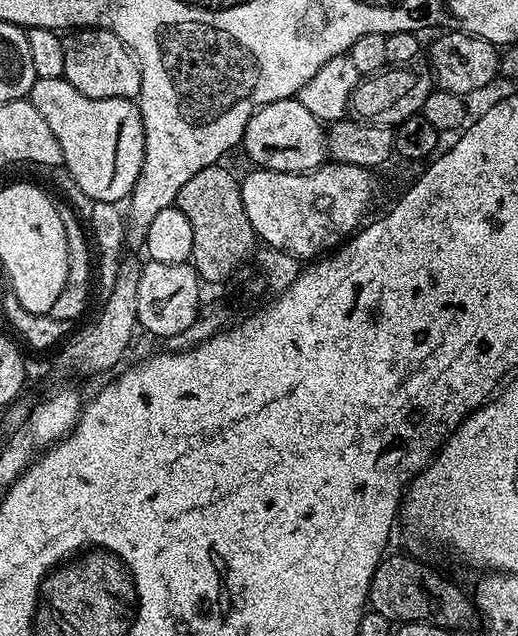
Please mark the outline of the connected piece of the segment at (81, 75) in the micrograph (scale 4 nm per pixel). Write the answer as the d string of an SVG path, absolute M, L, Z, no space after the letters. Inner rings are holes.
M80 27L70 32L71 36L63 39L65 49L65 73L63 78L73 85L85 97L104 99L117 97L118 99L138 100L141 89L141 69L135 54L128 44L121 41L121 37L103 27Z

